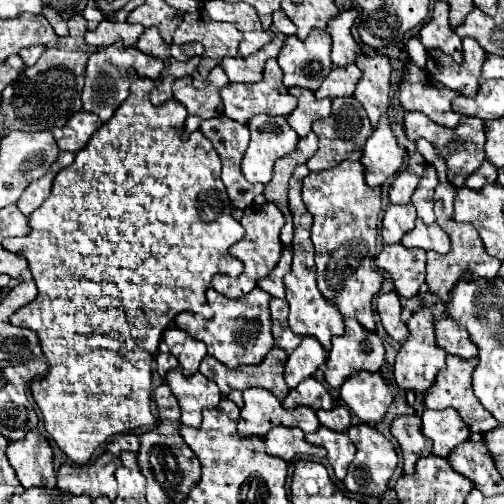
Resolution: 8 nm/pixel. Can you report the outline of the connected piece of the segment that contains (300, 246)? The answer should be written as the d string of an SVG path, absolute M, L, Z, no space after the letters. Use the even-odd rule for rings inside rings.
M302 164L294 170L290 178L290 190L288 190L288 206L294 216L294 238L292 238L292 270L288 276L284 276L286 284L286 300L290 304L290 328L292 332L300 336L312 336L316 338L326 352L330 352L330 340L332 336L342 336L344 334L344 318L338 312L336 306L324 300L320 290L316 288L316 272L314 272L314 244L310 240L310 228L312 228L312 214L306 210L302 202L302 180L310 174L310 170Z

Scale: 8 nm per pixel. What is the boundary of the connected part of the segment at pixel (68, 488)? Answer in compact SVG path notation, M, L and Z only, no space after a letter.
M109 452L86 466L64 464L58 470L56 488L68 494L74 494L74 496L80 496L80 494L86 494L90 498L108 496L110 500L114 500L116 498L114 472L118 466L120 466L120 458L116 458Z

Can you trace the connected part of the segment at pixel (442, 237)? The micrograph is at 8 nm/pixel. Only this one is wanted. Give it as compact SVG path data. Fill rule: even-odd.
M416 220L416 228L402 238L402 244L406 248L422 248L426 252L434 250L438 254L448 254L450 250L448 234L438 224L426 226L422 220Z

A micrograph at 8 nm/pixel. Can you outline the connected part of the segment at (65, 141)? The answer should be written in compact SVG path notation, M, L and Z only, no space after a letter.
M76 112L62 128L64 136L58 140L58 148L66 150L66 152L82 150L88 144L90 136L98 130L98 126L100 126L100 120L96 114Z

